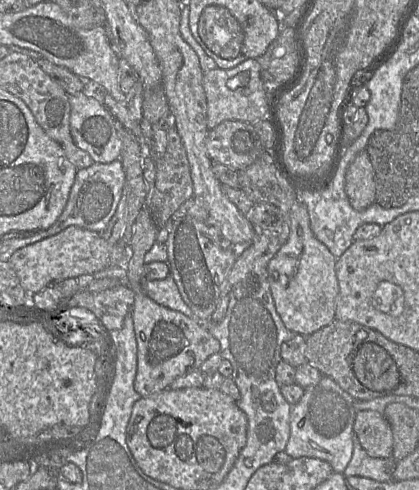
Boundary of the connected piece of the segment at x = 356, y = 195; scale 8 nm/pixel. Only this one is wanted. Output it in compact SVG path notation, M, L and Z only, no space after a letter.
M366 150L359 152L345 174L345 193L356 211L375 202L374 171Z

